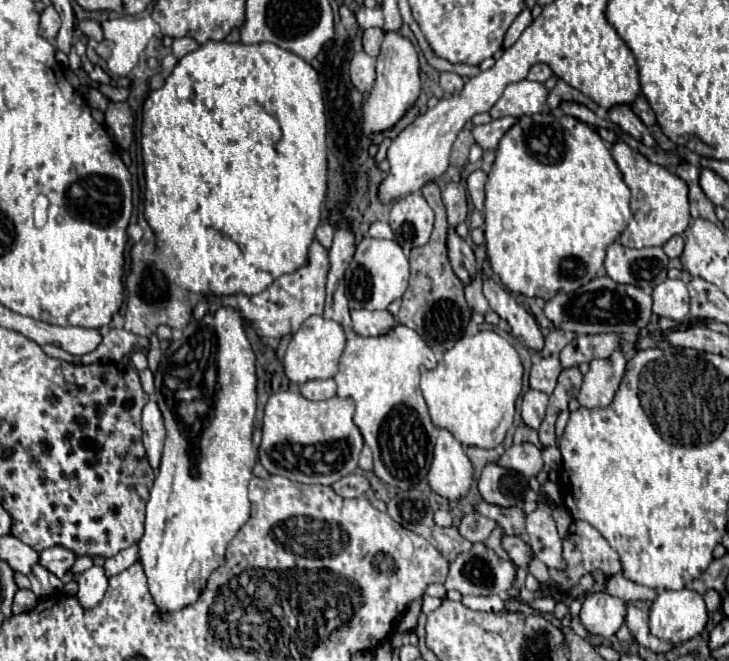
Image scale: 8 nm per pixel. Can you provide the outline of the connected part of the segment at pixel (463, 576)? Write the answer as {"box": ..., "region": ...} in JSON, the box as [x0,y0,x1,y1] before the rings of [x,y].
{"box":[444,543,516,595],"region":[[[474,543],[470,551],[450,563],[444,587],[456,589],[462,595],[492,595],[508,591],[514,577],[516,565],[512,561],[502,561],[484,543]]]}

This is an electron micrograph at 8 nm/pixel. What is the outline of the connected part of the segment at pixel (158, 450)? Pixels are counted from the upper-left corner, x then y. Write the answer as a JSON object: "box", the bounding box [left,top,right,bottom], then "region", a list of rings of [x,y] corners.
{"box":[142,401,166,471],"region":[[[148,401],[142,410],[142,439],[144,439],[144,447],[148,453],[148,461],[152,465],[152,469],[156,471],[160,465],[160,455],[162,455],[162,445],[164,445],[164,437],[166,437],[166,429],[164,429],[164,419],[156,401]]]}

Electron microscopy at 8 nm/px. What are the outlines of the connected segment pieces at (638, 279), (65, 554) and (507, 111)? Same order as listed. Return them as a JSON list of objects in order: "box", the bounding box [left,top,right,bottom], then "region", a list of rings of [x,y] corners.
[{"box":[604,241,668,293],"region":[[[618,241],[608,247],[608,255],[604,261],[606,275],[616,283],[636,285],[646,293],[666,279],[668,257],[662,247],[646,247],[646,249],[628,249]]]},{"box":[40,545,78,577],"region":[[[54,545],[50,549],[44,549],[40,553],[40,559],[42,559],[42,565],[46,565],[50,571],[54,571],[54,575],[64,577],[64,573],[70,571],[70,567],[78,559],[78,555],[74,551],[70,551],[70,549],[66,549],[66,547]]]},{"box":[490,81,548,119],"region":[[[536,81],[510,83],[504,95],[490,109],[490,115],[492,119],[504,117],[504,115],[512,115],[516,119],[522,115],[534,115],[542,111],[546,97],[548,97],[548,91],[542,83],[536,83]]]}]

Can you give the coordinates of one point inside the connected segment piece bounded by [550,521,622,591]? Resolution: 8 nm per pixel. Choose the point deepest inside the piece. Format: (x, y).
(585, 550)

